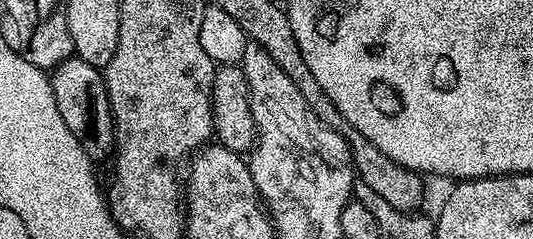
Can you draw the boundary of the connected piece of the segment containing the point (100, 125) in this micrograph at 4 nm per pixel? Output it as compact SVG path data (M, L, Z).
M71 56L54 67L50 84L52 96L56 98L56 108L60 108L60 116L64 116L64 124L68 124L91 159L98 160L105 154L109 155L114 145L114 117L108 104L103 71L83 58Z

